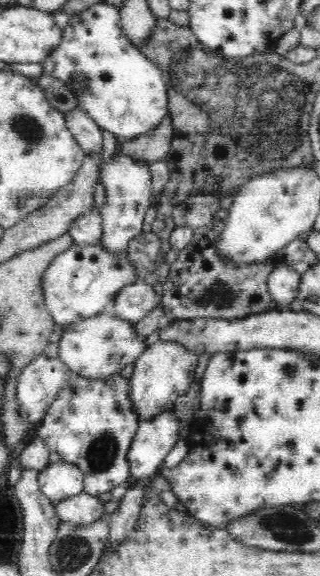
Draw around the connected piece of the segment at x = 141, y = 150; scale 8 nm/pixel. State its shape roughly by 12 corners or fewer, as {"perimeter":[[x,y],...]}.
{"perimeter":[[170,116],[159,129],[121,142],[116,155],[151,167],[174,138]]}

